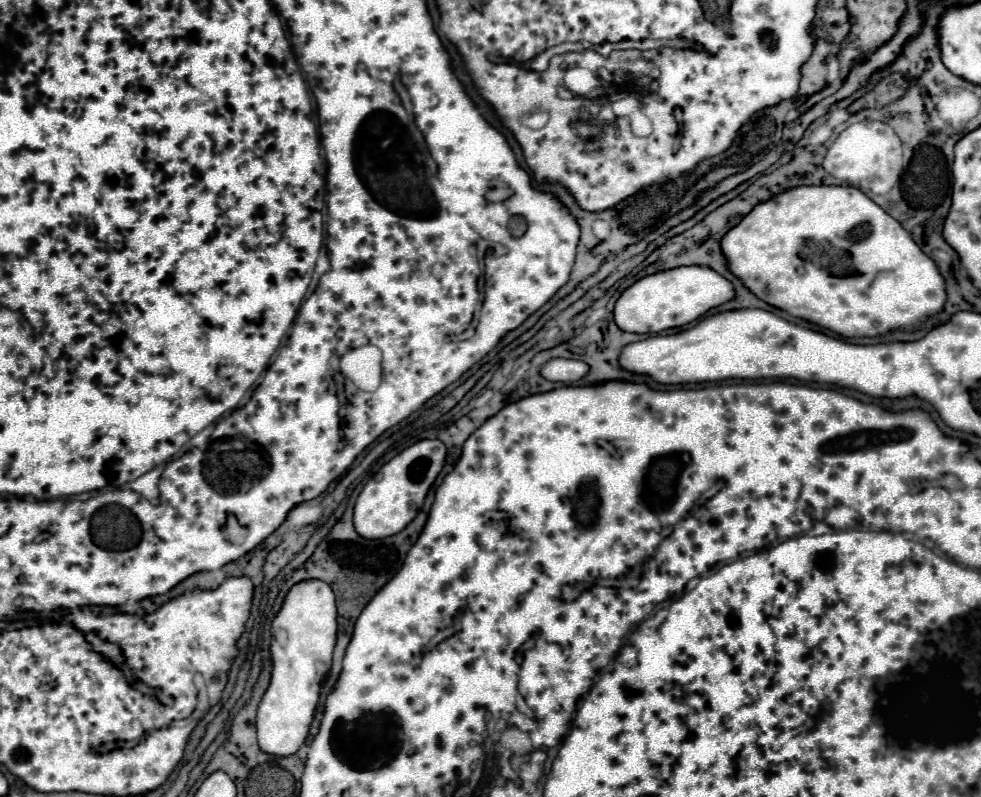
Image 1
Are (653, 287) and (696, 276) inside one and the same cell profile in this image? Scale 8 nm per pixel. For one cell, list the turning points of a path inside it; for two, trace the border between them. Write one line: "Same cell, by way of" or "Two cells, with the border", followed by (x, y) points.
Same cell, by way of (674, 288)

